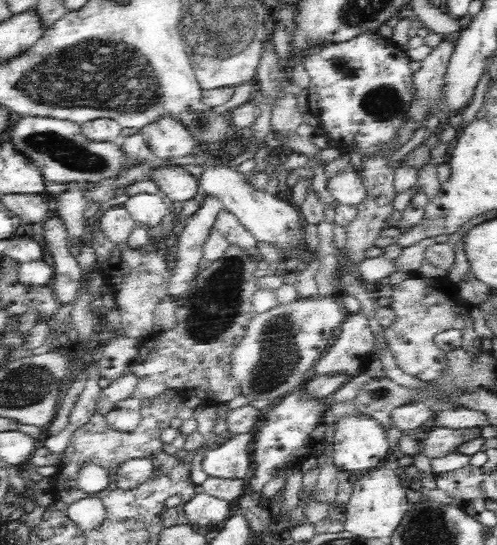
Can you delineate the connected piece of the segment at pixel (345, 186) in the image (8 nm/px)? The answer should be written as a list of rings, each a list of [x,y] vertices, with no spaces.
[[[349,167],[335,178],[328,180],[331,192],[342,205],[359,208],[367,200],[367,189],[362,177]]]

